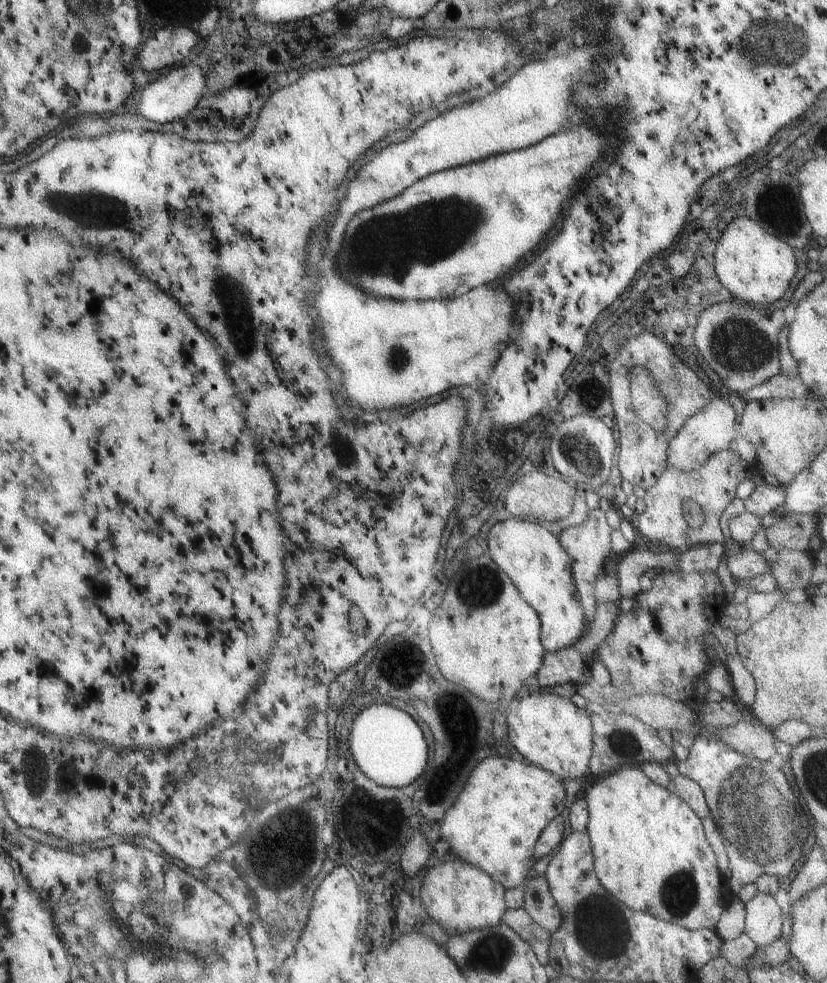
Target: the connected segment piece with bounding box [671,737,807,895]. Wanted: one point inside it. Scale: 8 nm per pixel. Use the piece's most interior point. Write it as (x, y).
(749, 801)

